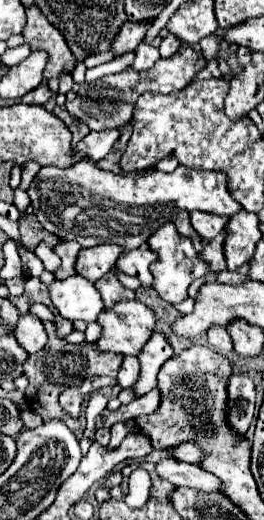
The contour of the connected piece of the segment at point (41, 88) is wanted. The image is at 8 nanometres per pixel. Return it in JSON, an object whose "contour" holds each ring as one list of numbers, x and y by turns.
{"contour":[[46,83,38,85,36,89,32,89,30,93,26,93,24,97,20,97,20,103,28,103,28,105,44,105,50,99,50,89]]}

